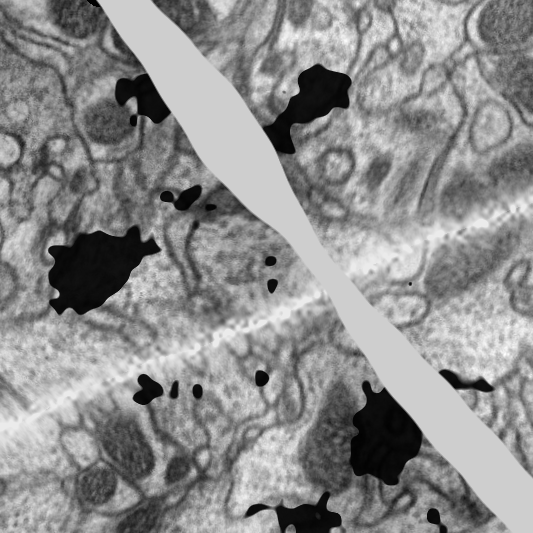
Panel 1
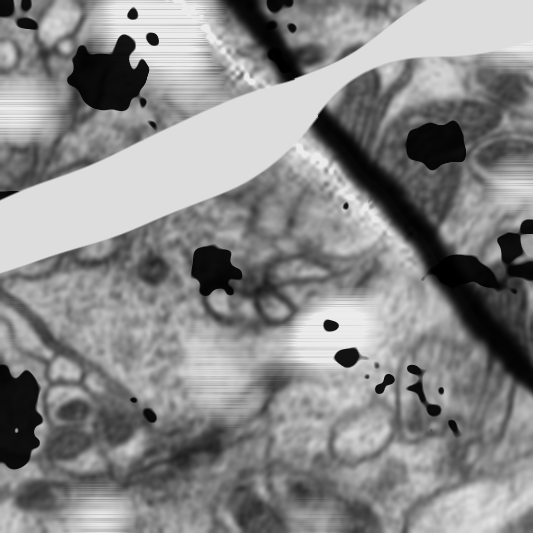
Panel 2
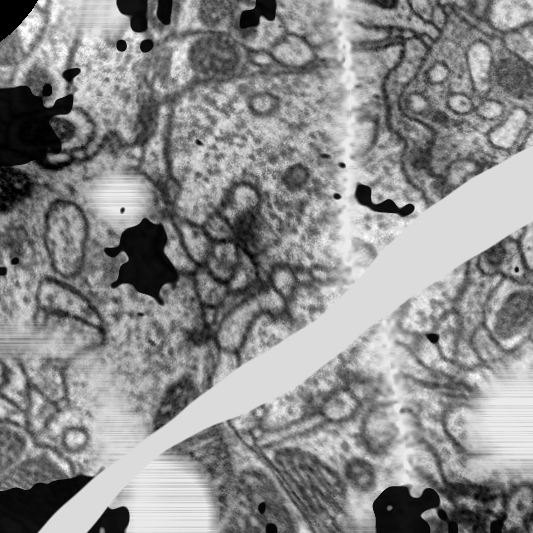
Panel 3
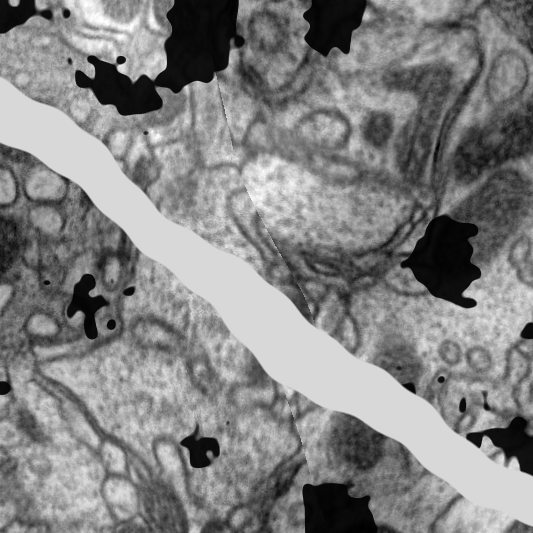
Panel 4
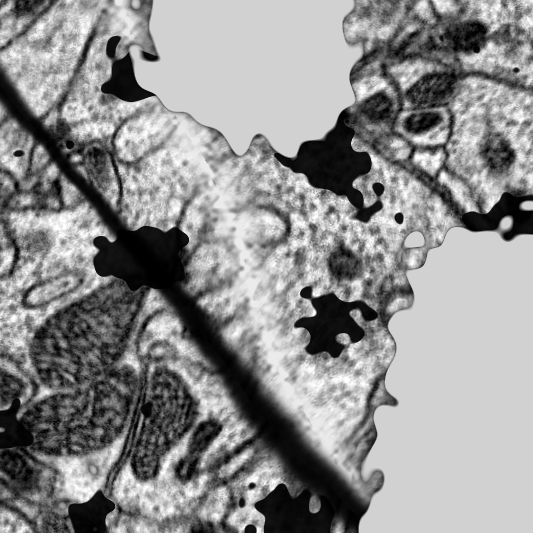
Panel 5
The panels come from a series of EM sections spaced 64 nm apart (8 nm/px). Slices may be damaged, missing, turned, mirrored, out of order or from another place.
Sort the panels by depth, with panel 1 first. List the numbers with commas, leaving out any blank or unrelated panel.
1, 4, 3, 2, 5

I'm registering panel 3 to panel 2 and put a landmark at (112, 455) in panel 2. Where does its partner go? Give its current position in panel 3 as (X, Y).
(183, 34)

